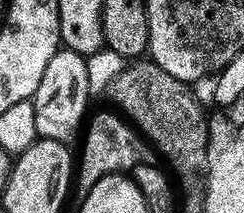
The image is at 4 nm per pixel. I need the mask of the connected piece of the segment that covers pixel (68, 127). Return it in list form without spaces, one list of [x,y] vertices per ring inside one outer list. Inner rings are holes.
[[[59,48],[58,53],[48,59],[48,67],[44,67],[44,75],[40,75],[40,87],[36,87],[32,100],[38,136],[69,142],[70,136],[83,128],[86,104],[92,100],[86,57],[68,48]]]

